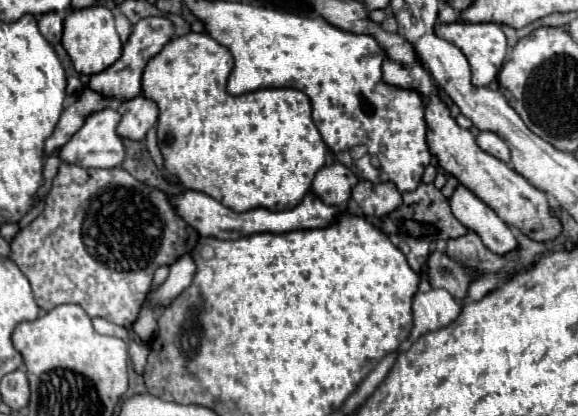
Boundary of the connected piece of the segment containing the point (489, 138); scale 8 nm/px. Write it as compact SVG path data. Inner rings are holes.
M480 132L480 134L476 136L476 142L478 142L478 146L480 146L484 152L496 156L498 160L502 160L502 162L506 162L506 164L510 162L510 150L508 150L506 142L504 142L498 134L494 134L494 132Z

